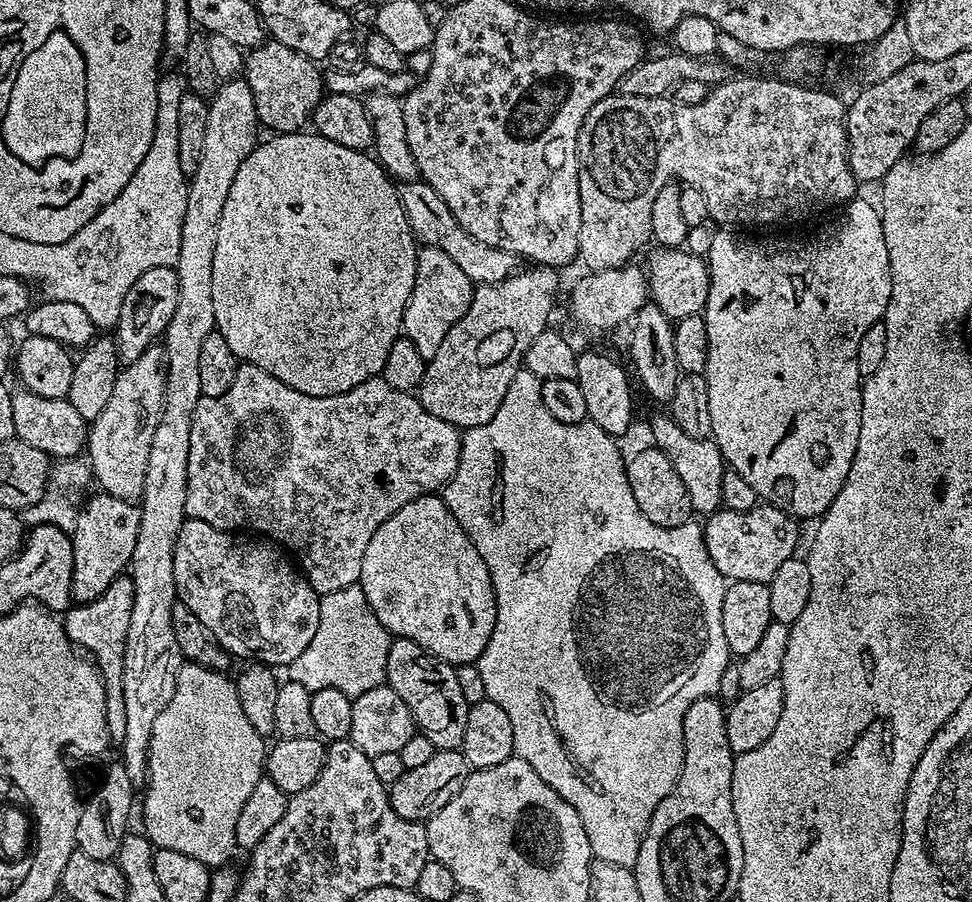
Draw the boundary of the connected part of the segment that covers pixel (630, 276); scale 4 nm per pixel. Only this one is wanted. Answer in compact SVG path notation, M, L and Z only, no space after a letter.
M629 263L622 268L602 268L591 274L584 274L572 288L568 296L568 312L584 328L594 328L606 332L619 324L627 325L635 317L643 304L649 303L648 277L645 269Z

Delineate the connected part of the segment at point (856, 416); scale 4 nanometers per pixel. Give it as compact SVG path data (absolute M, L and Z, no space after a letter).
M853 198L843 209L840 225L829 236L820 236L805 246L800 240L751 240L748 236L735 236L732 230L716 230L708 244L706 259L710 274L710 294L704 303L703 317L708 339L708 361L703 370L710 394L711 439L724 455L724 463L738 470L754 494L763 503L772 504L797 521L815 521L838 498L838 490L850 474L854 454L858 450L858 434L862 430L862 377L858 370L858 342L870 326L881 323L892 293L890 254L882 234L881 209L868 200Z

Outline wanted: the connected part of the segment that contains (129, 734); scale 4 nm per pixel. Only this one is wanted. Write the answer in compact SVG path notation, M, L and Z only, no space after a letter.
M228 78L217 87L215 96L208 100L206 118L206 143L202 146L202 162L198 170L188 180L186 198L186 218L182 218L182 246L178 246L178 262L174 265L178 274L178 306L170 326L162 337L162 351L166 361L166 379L164 381L164 413L156 427L156 433L150 446L150 462L146 466L146 486L139 501L140 525L138 542L134 542L134 554L130 565L132 578L132 609L130 610L130 630L124 632L125 668L119 673L120 691L124 693L124 721L126 738L122 745L122 763L136 786L143 785L148 778L148 751L150 734L158 714L166 710L166 702L174 694L182 657L178 650L178 641L174 639L174 626L170 626L170 610L178 603L174 578L174 552L176 535L182 529L186 519L186 486L188 485L188 459L190 458L190 422L192 412L200 401L200 383L198 382L198 357L202 351L202 342L216 326L214 322L214 246L218 242L218 222L222 218L222 206L226 206L226 197L230 194L230 185L234 183L234 174L238 166L248 157L258 143L256 137L258 121L254 98L250 86L243 78Z

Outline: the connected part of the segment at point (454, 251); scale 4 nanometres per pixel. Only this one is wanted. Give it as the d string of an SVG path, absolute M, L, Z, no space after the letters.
M405 180L399 185L398 191L402 210L406 210L406 218L410 222L412 235L421 245L429 244L443 250L463 270L466 278L472 280L473 285L497 284L521 267L521 257L515 252L498 250L498 246L486 246L486 242L478 242L469 232L462 230L458 218L450 214L450 206L442 202L438 190L434 190L423 180Z

